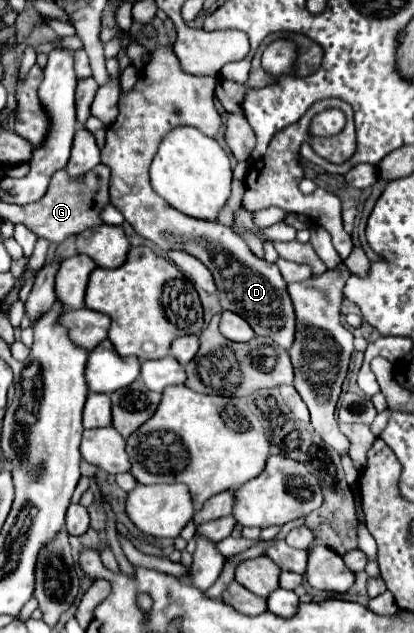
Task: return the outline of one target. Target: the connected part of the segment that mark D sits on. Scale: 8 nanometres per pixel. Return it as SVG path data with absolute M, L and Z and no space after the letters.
M159 45L151 53L151 61L143 67L143 71L141 71L135 87L131 89L131 93L121 93L119 115L117 115L115 123L107 127L107 143L101 149L101 163L111 169L111 187L109 187L111 203L123 213L125 221L131 223L131 227L141 237L153 241L163 251L181 249L181 251L195 255L199 261L203 261L207 265L207 269L213 273L213 279L215 279L215 285L219 291L219 299L221 299L221 307L241 315L253 327L253 331L257 335L271 337L283 349L291 349L291 343L295 341L295 309L293 309L291 297L287 293L287 285L285 285L277 265L255 257L249 251L249 247L243 243L243 239L239 235L235 235L235 231L231 231L229 227L225 227L217 221L191 219L191 217L175 211L163 197L159 197L153 191L153 187L149 183L149 165L155 157L159 141L163 139L163 135L169 129L173 129L177 125L193 125L209 137L217 135L223 121L221 121L221 115L217 113L215 103L213 103L213 89L215 89L213 77L191 75L191 73L185 73L181 69L181 63L179 63L173 47L161 47Z

